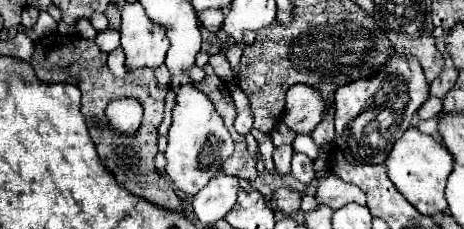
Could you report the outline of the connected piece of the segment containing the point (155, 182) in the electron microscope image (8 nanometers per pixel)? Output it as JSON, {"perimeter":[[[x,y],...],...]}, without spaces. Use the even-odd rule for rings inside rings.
{"perimeter":[[[56,32],[56,34],[46,36],[46,38],[36,42],[36,50],[34,50],[30,64],[32,64],[38,78],[40,78],[40,74],[54,74],[54,76],[56,74],[70,74],[72,76],[72,80],[76,82],[76,86],[82,92],[82,116],[86,120],[92,142],[98,150],[100,162],[116,178],[118,186],[122,186],[124,190],[156,204],[160,208],[182,212],[182,200],[176,196],[174,188],[168,184],[168,180],[164,180],[160,176],[160,172],[154,166],[154,158],[158,154],[156,128],[164,116],[164,96],[166,96],[168,88],[160,86],[156,76],[154,76],[154,70],[148,70],[148,68],[146,70],[142,68],[140,72],[128,72],[126,80],[118,80],[116,76],[110,74],[110,70],[106,66],[106,58],[108,58],[108,54],[104,54],[94,44],[94,40],[84,40],[78,34],[62,36]],[[42,62],[48,62],[48,64],[42,64]],[[118,94],[136,98],[144,108],[142,126],[132,136],[118,136],[108,122],[106,106],[110,100],[118,98]]]}

